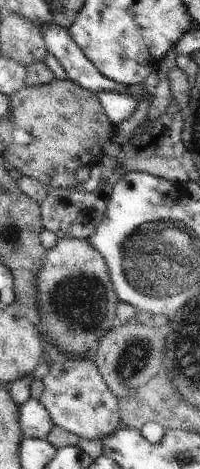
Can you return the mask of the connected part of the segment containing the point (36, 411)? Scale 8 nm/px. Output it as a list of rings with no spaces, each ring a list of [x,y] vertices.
[[[30,398],[19,406],[19,412],[19,424],[23,435],[46,440],[46,436],[52,431],[55,424],[42,403]]]

